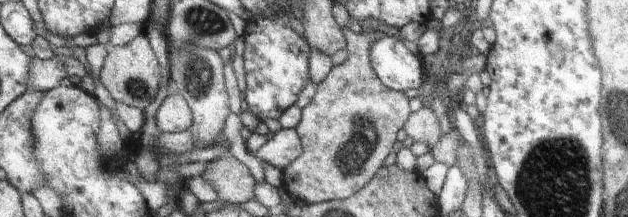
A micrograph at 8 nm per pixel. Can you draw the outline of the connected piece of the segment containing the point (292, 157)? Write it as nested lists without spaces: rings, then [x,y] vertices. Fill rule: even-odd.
[[[282,128],[272,139],[252,153],[254,157],[264,160],[281,172],[287,170],[288,166],[296,162],[302,154],[304,154],[304,144],[297,128]]]

